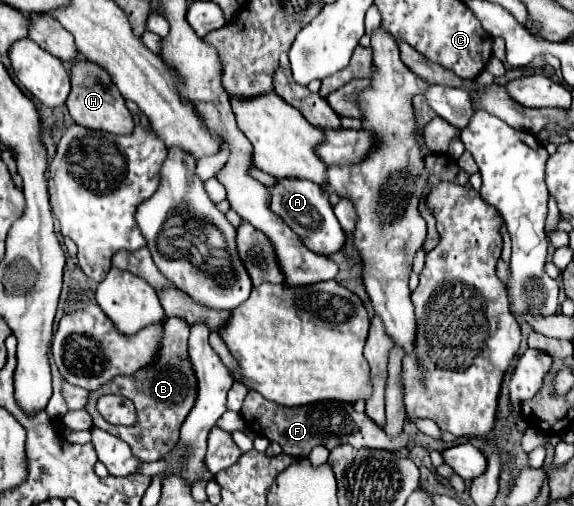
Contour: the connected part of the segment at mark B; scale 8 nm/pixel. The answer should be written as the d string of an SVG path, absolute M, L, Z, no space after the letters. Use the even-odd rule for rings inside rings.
M167 318L163 322L163 336L161 346L157 352L157 358L153 358L145 368L137 370L133 376L115 376L107 384L103 384L99 390L89 392L89 400L85 410L91 414L93 424L101 430L107 430L109 434L125 440L131 446L131 452L141 462L155 462L169 452L179 442L179 428L191 408L197 400L197 376L193 370L193 364L189 360L187 352L187 338L189 338L189 324L181 318ZM103 394L121 394L129 398L135 404L139 422L135 424L135 430L129 430L125 426L111 426L107 420L101 418L95 404L97 398Z

